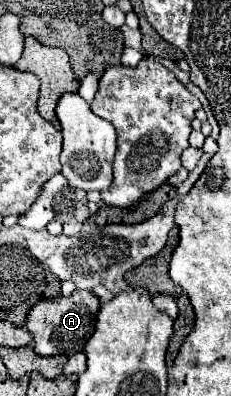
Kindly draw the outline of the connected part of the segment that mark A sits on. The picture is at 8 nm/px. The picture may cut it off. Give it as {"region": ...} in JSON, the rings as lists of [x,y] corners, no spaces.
{"region":[[[75,288],[71,296],[61,294],[35,304],[25,318],[27,322],[23,324],[23,328],[27,328],[33,334],[35,354],[47,358],[47,356],[59,356],[59,354],[73,356],[75,352],[83,352],[87,340],[95,332],[99,306],[101,302],[93,294],[93,290],[79,290],[79,288]]]}

